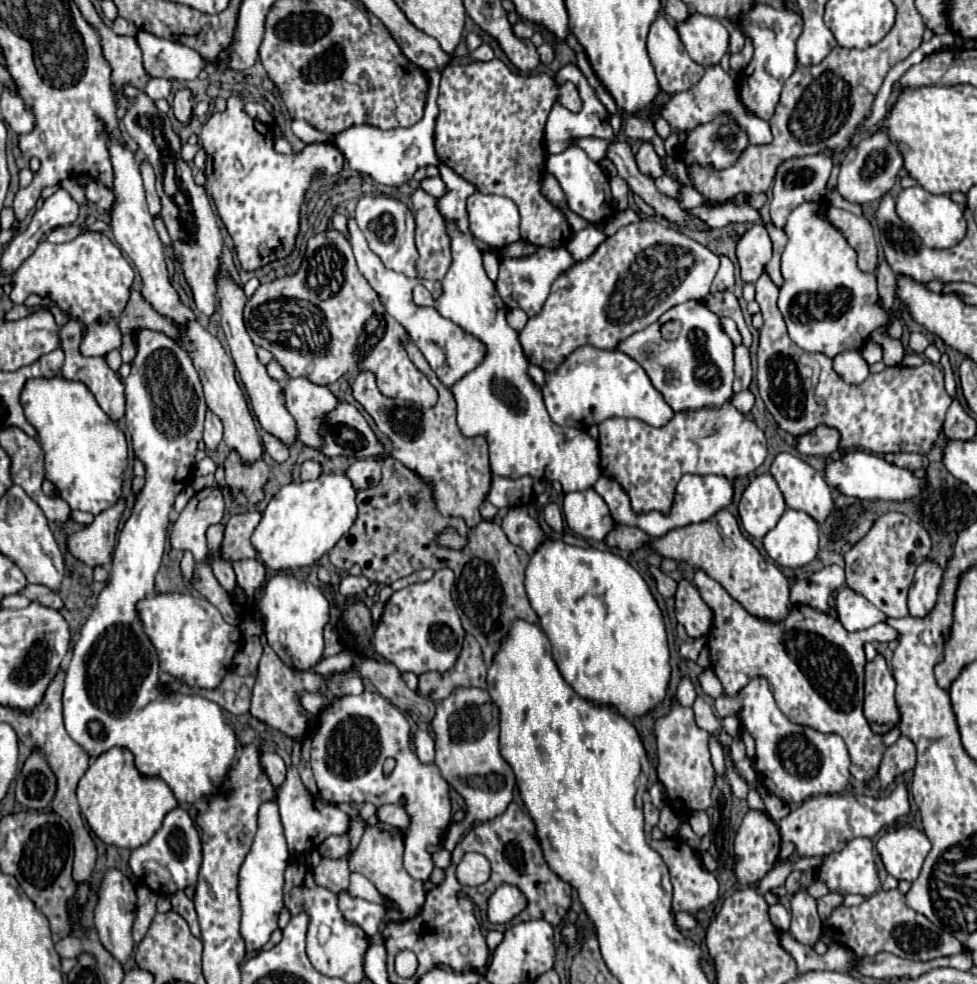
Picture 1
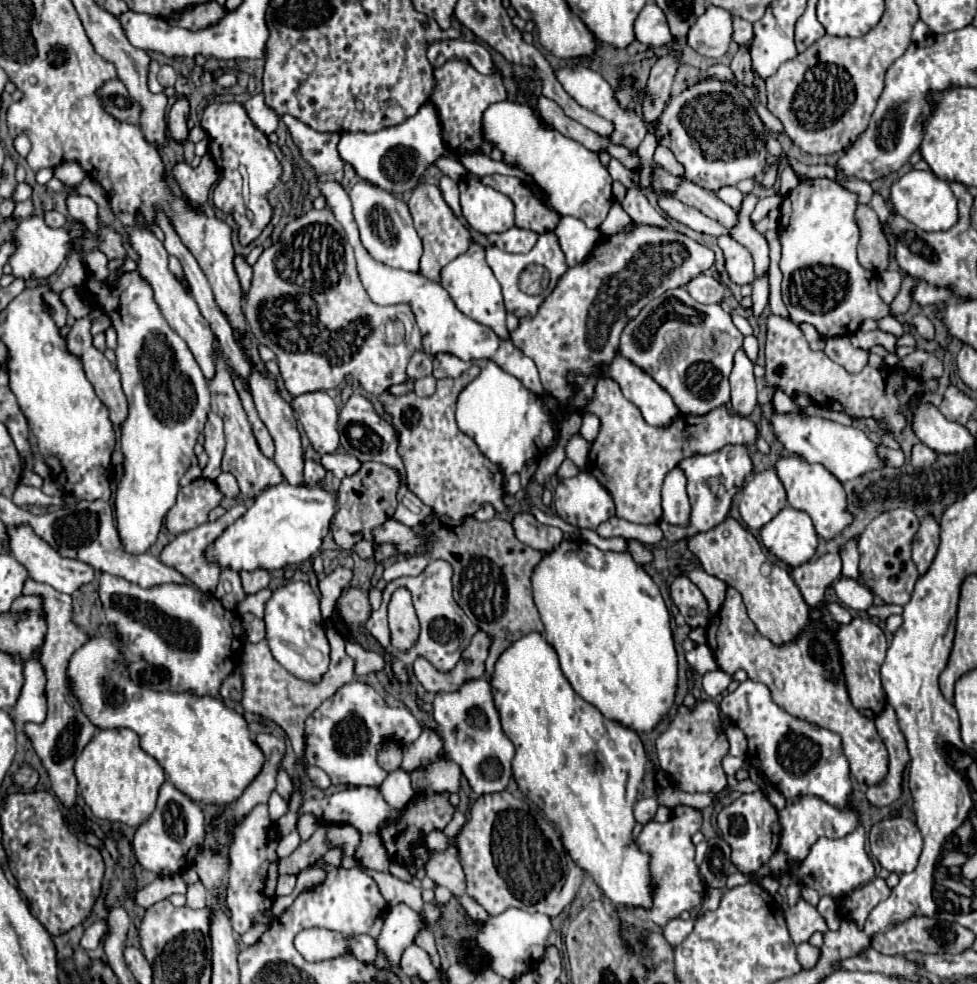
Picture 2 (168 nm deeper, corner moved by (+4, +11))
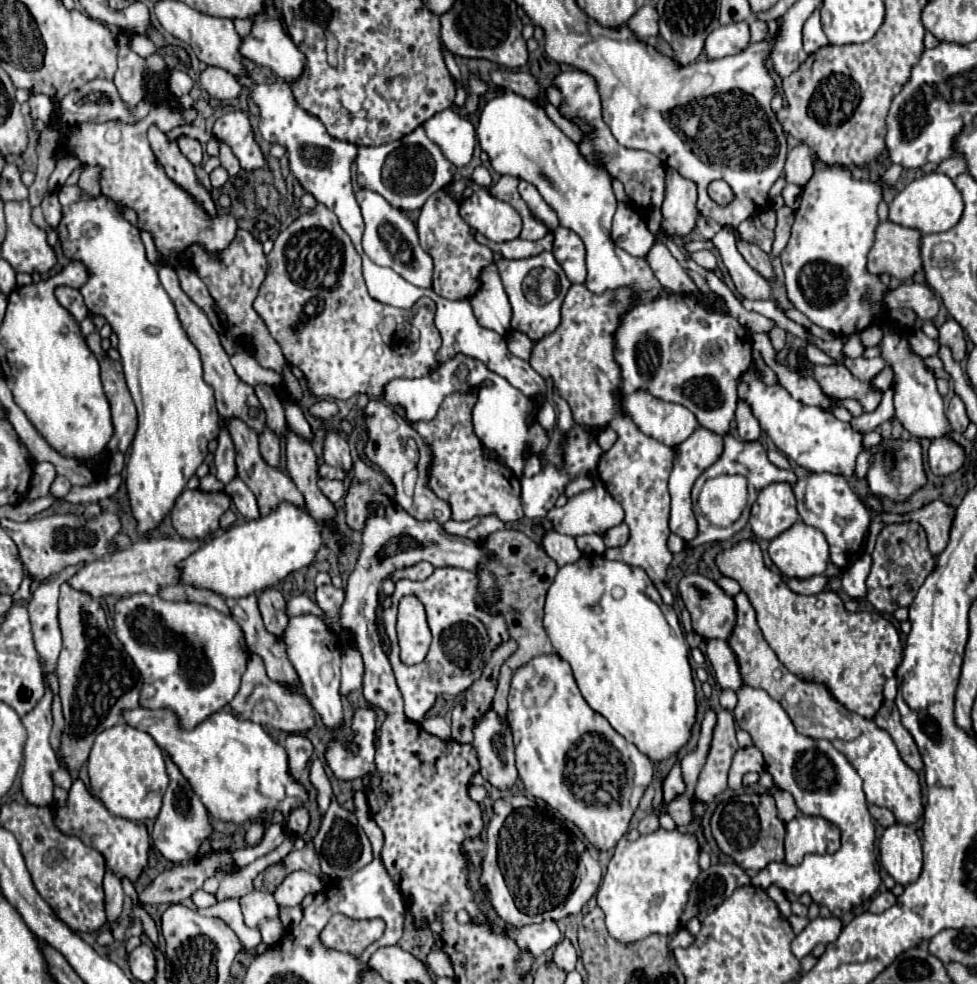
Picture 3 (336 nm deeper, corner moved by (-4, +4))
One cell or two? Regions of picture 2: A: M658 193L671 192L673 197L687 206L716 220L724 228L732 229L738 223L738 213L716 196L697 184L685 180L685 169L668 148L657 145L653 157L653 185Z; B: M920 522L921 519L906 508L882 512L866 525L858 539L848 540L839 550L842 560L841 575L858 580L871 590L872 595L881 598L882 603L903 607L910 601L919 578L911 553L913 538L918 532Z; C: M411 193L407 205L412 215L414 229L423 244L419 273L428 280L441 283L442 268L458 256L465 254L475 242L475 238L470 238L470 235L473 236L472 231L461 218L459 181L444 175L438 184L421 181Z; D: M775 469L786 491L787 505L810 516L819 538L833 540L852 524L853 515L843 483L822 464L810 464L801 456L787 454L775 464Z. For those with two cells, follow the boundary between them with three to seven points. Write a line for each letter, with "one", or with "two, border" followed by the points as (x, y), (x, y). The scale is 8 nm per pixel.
A: two, border (653, 165), (655, 164), (673, 175), (684, 178)
B: two, border (857, 539), (858, 570), (865, 584)
C: two, border (438, 184), (443, 199), (449, 208), (460, 217)
D: one

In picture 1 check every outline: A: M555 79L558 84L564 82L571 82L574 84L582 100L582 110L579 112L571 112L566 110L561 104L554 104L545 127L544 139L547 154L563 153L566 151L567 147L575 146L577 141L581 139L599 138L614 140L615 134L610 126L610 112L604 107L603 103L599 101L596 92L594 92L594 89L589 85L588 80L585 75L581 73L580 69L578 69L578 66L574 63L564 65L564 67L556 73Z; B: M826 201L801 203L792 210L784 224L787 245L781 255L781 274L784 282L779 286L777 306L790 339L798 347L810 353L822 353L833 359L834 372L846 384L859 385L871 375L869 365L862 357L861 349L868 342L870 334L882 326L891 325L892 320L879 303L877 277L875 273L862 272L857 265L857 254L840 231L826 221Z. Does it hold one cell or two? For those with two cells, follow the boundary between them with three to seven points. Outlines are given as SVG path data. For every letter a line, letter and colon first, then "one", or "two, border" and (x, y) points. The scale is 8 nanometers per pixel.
A: one
B: two, border (860, 351), (846, 350), (837, 354), (833, 360)

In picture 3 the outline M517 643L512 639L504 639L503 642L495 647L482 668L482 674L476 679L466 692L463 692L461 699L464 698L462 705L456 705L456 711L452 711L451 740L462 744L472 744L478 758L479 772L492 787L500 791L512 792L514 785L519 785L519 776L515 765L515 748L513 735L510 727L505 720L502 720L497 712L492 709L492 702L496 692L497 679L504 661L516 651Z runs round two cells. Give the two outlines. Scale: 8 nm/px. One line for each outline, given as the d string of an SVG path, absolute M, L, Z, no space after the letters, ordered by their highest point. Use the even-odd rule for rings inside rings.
M512 639L500 642L487 659L479 679L463 692L461 699L464 698L464 703L456 705L456 711L452 711L452 718L449 717L451 740L462 744L472 743L472 728L476 721L492 708L500 668L516 648L517 643Z
M494 709L486 711L472 728L472 746L478 758L479 772L492 787L500 791L512 792L514 785L519 785L519 776L515 765L515 748L513 735L505 720L502 720Z

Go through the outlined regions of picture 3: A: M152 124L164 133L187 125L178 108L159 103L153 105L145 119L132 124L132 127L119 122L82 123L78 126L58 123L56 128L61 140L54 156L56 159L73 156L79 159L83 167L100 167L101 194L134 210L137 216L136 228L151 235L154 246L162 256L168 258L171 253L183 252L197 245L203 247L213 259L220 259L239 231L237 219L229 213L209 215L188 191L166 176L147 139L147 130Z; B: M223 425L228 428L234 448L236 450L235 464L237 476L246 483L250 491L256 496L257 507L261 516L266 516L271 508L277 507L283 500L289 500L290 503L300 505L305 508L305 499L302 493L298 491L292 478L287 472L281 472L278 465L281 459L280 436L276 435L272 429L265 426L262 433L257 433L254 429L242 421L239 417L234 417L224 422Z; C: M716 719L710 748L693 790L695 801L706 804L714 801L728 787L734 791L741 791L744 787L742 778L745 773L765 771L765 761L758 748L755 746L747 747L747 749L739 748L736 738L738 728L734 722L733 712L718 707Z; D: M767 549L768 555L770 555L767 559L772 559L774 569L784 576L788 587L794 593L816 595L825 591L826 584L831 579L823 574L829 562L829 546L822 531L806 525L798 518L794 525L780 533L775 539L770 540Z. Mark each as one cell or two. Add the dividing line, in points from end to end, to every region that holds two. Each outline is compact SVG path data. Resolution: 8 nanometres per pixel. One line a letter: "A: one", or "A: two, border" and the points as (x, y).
A: one
B: two, border (259, 433), (259, 453), (271, 466), (276, 468)
C: two, border (739, 748), (733, 755), (729, 767), (728, 786)
D: two, border (822, 574), (813, 574), (806, 578), (789, 577), (786, 579)

